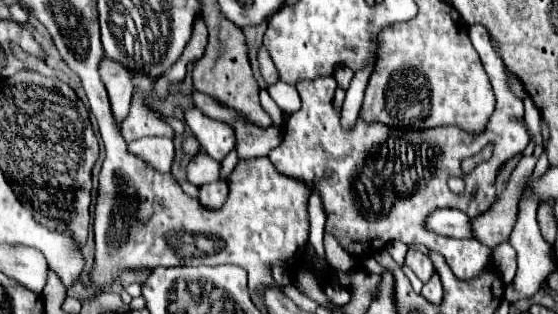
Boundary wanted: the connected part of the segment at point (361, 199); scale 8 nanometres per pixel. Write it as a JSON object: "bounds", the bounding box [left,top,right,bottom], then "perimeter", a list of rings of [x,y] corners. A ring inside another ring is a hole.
{"bounds":[268,26,530,280],"perimeter":[[[472,26],[470,40],[480,54],[496,94],[496,110],[488,128],[480,136],[466,134],[458,128],[400,132],[384,128],[382,124],[360,124],[360,118],[352,132],[344,132],[340,128],[340,112],[332,108],[336,87],[334,77],[296,82],[302,108],[286,116],[282,128],[284,140],[268,158],[286,176],[310,184],[312,190],[320,190],[326,212],[326,230],[332,232],[352,256],[362,258],[384,248],[392,240],[400,240],[404,244],[422,244],[428,250],[442,254],[452,272],[462,280],[478,276],[490,264],[488,248],[482,244],[466,244],[466,240],[440,238],[424,232],[424,216],[438,208],[458,208],[468,216],[480,216],[486,212],[496,196],[494,180],[498,168],[508,158],[524,152],[530,142],[528,132],[514,120],[514,116],[524,114],[523,100],[510,92],[504,63],[488,48],[488,32],[482,26]],[[488,144],[492,144],[490,160],[480,162],[470,174],[464,174],[460,166],[462,160],[476,156]],[[450,176],[458,176],[466,182],[464,194],[456,196],[448,190],[446,182]]]}

